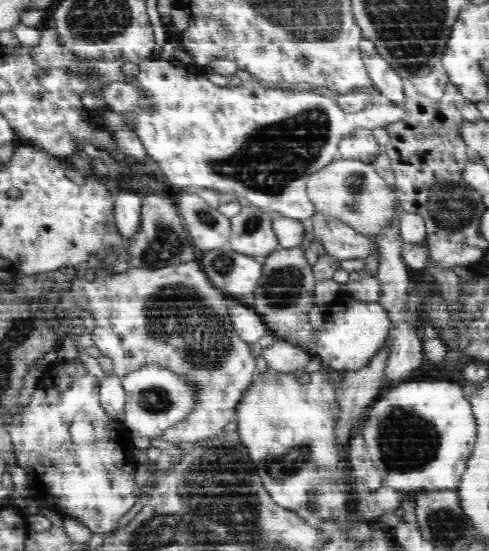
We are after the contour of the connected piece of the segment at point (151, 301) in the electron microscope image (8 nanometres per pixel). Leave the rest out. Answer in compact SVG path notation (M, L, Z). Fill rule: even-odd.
M187 262L187 264L171 265L159 270L126 268L117 276L75 280L71 292L65 292L61 296L59 306L61 308L69 308L77 304L85 306L83 311L93 316L95 324L91 330L95 342L93 346L97 346L101 355L113 361L113 373L117 376L122 378L126 373L145 366L145 360L169 360L169 364L173 364L177 372L189 372L193 380L201 380L201 388L205 388L205 392L201 392L201 408L197 408L193 416L187 416L161 434L169 443L177 444L195 443L223 431L223 428L234 420L236 408L257 377L256 358L251 354L250 344L241 340L233 330L231 316L227 312L229 310L227 300L229 296L225 296L209 282L207 274L201 270L197 262ZM177 300L193 300L201 304L195 306L173 304Z

